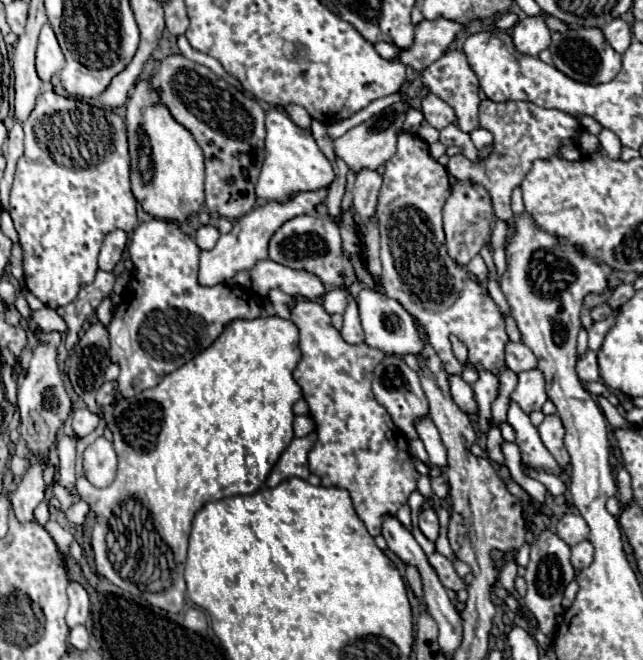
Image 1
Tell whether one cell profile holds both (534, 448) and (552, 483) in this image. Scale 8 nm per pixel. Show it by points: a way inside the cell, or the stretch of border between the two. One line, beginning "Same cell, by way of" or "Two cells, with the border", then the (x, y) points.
Two cells, with the border (522, 464), (534, 467), (534, 469), (547, 471), (548, 473), (562, 475)

